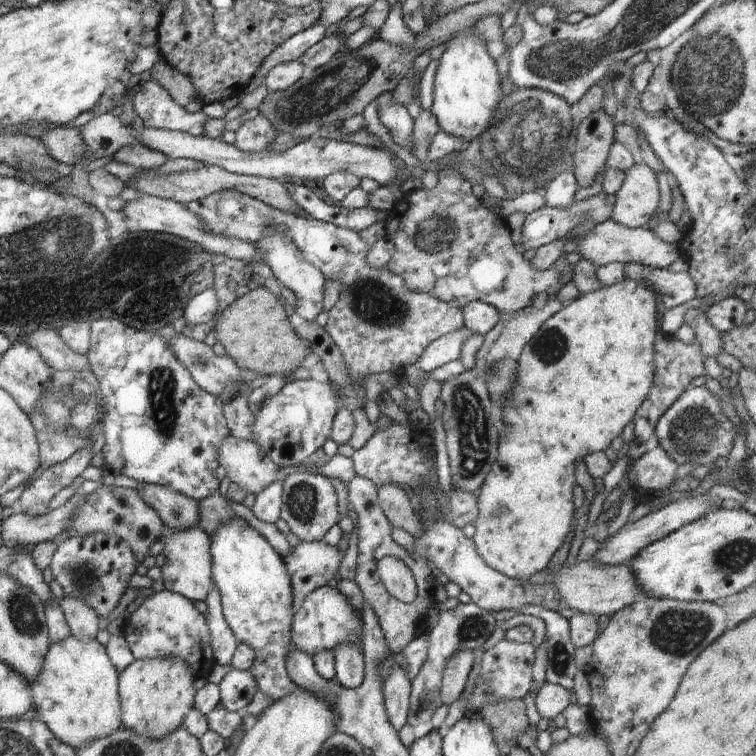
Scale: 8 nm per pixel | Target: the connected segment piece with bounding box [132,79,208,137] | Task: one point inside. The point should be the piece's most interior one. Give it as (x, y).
(156, 107)

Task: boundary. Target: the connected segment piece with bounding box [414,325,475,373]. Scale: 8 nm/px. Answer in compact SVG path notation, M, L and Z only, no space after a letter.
M464 325L456 332L442 335L424 349L414 366L424 372L431 373L435 368L444 366L446 362L459 359L464 343L474 333Z

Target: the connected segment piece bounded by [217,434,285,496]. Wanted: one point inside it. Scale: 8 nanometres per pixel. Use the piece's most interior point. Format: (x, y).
(246, 464)

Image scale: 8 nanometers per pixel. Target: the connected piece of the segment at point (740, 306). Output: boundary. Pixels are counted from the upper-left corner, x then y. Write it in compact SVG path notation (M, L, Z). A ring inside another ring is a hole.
M737 296L725 298L723 301L706 306L708 322L721 333L728 332L744 322L748 310L746 303Z

